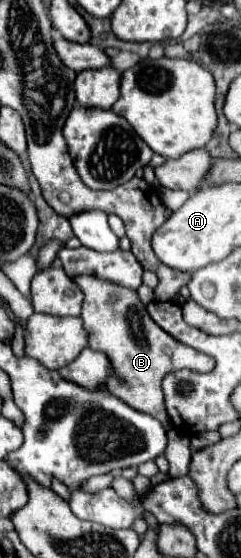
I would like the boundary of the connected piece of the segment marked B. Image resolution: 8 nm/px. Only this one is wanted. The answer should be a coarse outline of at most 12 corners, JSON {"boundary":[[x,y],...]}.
{"boundary":[[91,276],[81,320],[105,352],[107,390],[173,426],[171,370],[213,358],[151,322],[137,292]]}

